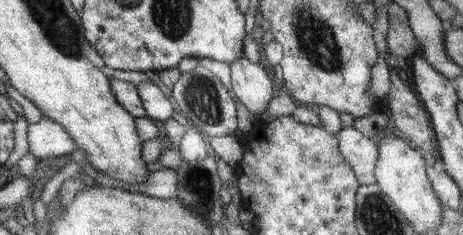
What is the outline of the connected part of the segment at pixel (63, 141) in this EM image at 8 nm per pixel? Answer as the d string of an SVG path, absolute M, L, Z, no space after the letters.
M42 116L36 123L28 123L26 129L28 151L37 161L68 155L76 150L76 143L64 127Z

